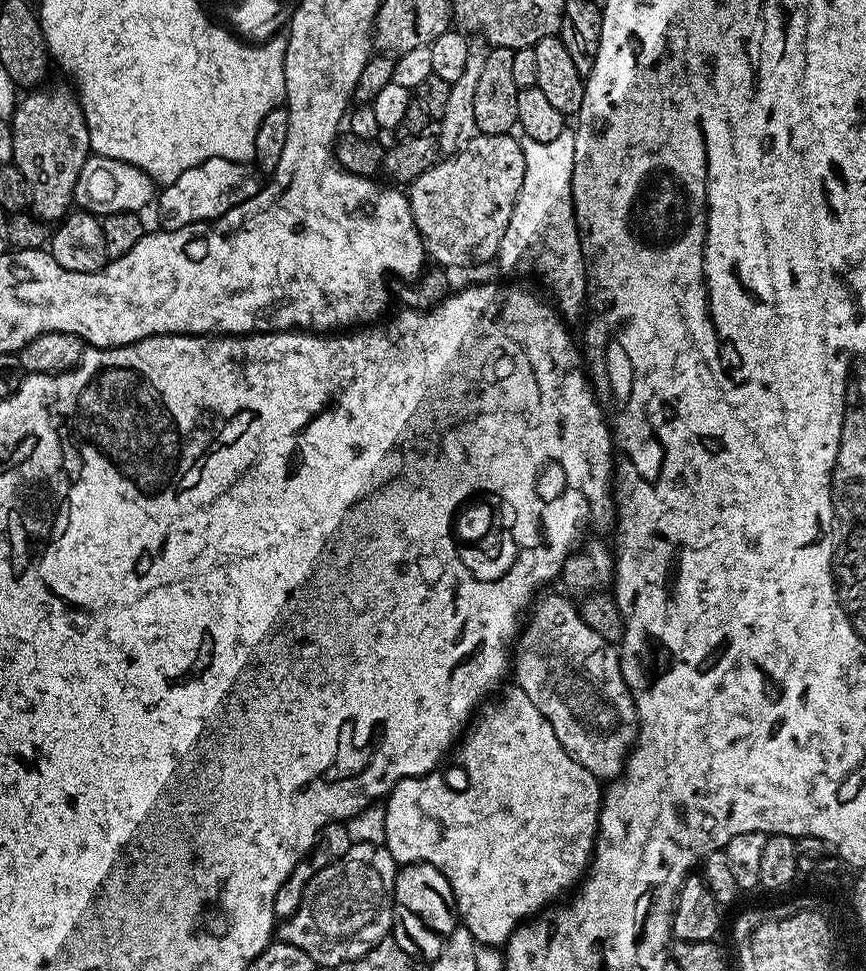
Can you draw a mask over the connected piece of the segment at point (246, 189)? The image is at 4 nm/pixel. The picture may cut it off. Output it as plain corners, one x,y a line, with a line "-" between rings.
210,158
206,162
202,162
198,166
194,166
190,170
186,170
186,174
182,174
177,178
174,182
170,182
169,184
163,185
161,194
158,196
158,204
160,200
160,220
165,229
171,230
173,228
185,228
186,226
190,226
191,224
197,224
198,222
202,222
203,220
217,220
222,214
226,214
230,210
234,210
234,206
238,206
242,202
246,202
246,198
250,198
251,196
256,195
256,191
259,190
261,181
259,179
256,180
256,176
258,177
258,172
255,167
251,163
241,162
238,160
227,160
226,158

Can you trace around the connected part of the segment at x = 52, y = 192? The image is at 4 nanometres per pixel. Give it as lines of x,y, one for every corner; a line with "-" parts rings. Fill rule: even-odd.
64,84
48,87
37,87
19,97
10,117
12,159
28,183
32,215
49,222
59,222
73,207
72,191
92,147
79,96
69,85
68,88

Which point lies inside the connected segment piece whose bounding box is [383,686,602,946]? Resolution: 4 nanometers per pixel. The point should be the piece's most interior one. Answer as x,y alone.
522,831

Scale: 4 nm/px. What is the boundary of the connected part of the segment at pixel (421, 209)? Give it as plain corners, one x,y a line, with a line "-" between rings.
512,134
502,136
476,135
461,152
444,156
433,168
426,170
420,177
407,185
406,195
414,222
424,240
424,251
432,256
437,265
445,270
452,268
476,268
479,264
488,264
500,254
502,234
510,226
510,214
518,194
522,190
522,178
526,170
524,151
520,140

